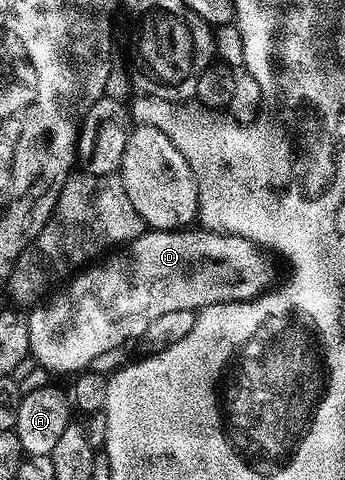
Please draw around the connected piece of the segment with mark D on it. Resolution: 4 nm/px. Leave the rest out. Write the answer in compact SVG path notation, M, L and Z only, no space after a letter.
M145 231L137 239L126 242L123 254L112 252L76 272L66 284L54 290L41 304L28 312L32 360L35 359L34 362L40 368L53 375L78 375L84 370L90 370L98 357L121 348L126 341L146 338L149 327L169 311L198 311L208 309L211 305L253 301L274 286L271 284L275 281L276 258L254 241L218 231L191 232L195 231Z

